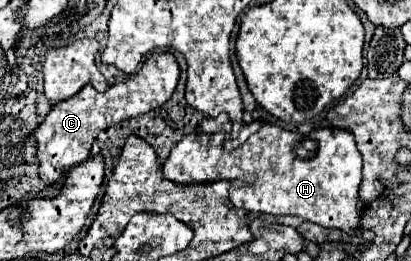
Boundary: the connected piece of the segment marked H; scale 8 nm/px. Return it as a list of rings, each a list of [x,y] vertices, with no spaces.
[[[265,123],[257,133],[253,133],[241,147],[233,151],[223,149],[223,133],[185,135],[183,141],[179,141],[171,149],[171,155],[163,165],[163,175],[165,179],[179,185],[213,183],[219,179],[235,181],[235,187],[231,189],[231,203],[235,207],[241,207],[253,213],[297,215],[305,221],[311,221],[329,229],[341,229],[347,235],[359,235],[361,217],[357,211],[357,191],[361,183],[361,159],[363,157],[357,151],[355,139],[349,131],[325,127],[319,131],[311,131],[309,135],[301,135],[301,133],[289,133],[275,125]]]

